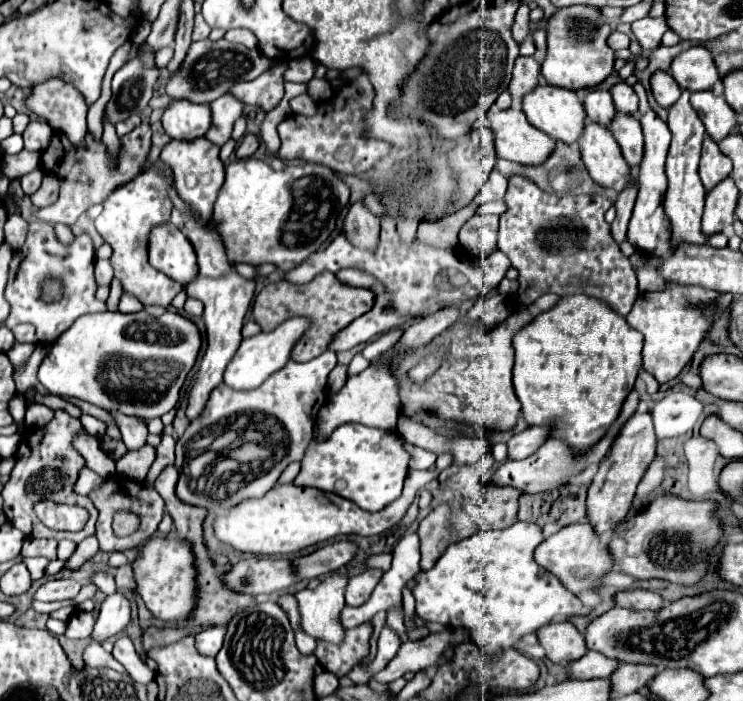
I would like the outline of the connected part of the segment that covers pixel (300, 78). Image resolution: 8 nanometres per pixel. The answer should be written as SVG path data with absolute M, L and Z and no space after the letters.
M296 58L290 60L290 68L286 70L284 78L288 82L308 82L314 78L316 72L316 62L312 58Z

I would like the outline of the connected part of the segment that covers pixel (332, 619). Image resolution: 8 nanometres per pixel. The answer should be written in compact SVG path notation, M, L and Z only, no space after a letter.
M332 574L316 590L296 592L300 628L314 640L324 640L330 644L342 644L346 628L340 622L344 604L344 588L348 578Z

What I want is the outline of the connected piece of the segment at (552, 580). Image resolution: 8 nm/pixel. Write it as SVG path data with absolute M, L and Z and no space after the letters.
M516 522L504 530L488 530L488 534L476 532L470 538L454 542L440 556L436 566L428 572L420 572L414 576L416 586L412 590L416 598L416 612L420 618L428 622L438 622L442 626L464 626L472 632L472 640L486 652L488 656L510 648L514 636L524 636L536 632L540 626L550 624L554 616L570 618L588 614L590 608L584 606L572 592L568 592L560 580L538 566L532 558L534 548L544 540L540 526L532 522Z

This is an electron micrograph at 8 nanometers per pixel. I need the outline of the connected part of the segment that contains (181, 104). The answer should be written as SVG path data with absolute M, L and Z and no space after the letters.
M188 100L172 102L162 116L164 130L176 140L196 140L202 138L212 126L210 108L204 104L192 104Z

